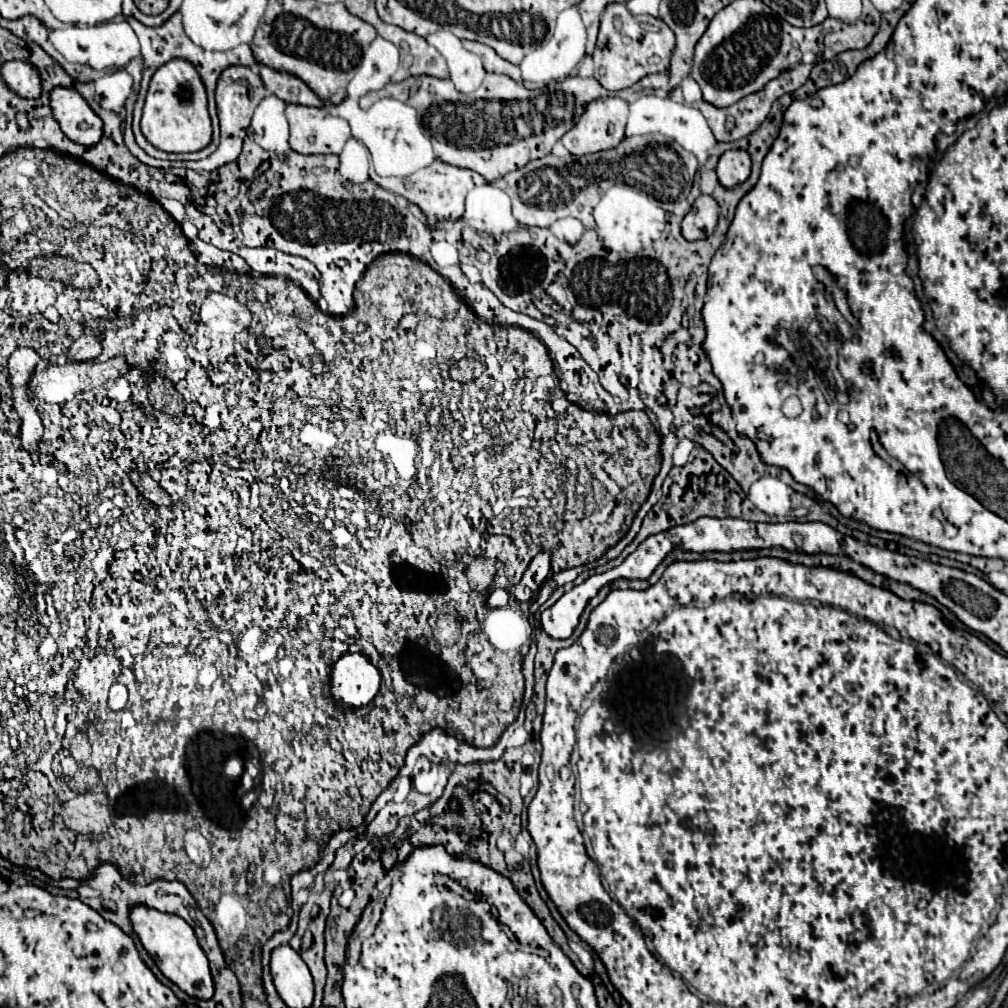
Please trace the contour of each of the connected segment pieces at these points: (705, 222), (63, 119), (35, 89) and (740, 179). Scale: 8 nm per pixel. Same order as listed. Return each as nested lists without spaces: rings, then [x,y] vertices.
[[[700,195],[682,221],[682,235],[688,241],[700,241],[714,233],[718,225],[718,203],[710,195]]]
[[[56,87],[52,91],[50,105],[62,131],[74,143],[96,145],[102,139],[102,119],[90,109],[86,99],[76,89]]]
[[[8,61],[2,65],[6,85],[20,97],[38,99],[42,95],[42,81],[38,69],[28,61]]]
[[[734,149],[720,157],[718,167],[718,181],[724,189],[734,189],[750,177],[750,157],[746,151]]]

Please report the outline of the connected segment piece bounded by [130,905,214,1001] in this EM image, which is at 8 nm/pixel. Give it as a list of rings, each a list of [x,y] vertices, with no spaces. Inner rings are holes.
[[[140,905],[140,907],[132,909],[130,921],[132,921],[132,927],[138,933],[144,949],[152,955],[152,959],[156,961],[156,965],[164,973],[164,977],[168,977],[172,983],[176,983],[190,997],[208,1001],[214,995],[214,979],[210,973],[208,957],[206,957],[204,949],[200,947],[192,927],[182,917]]]

